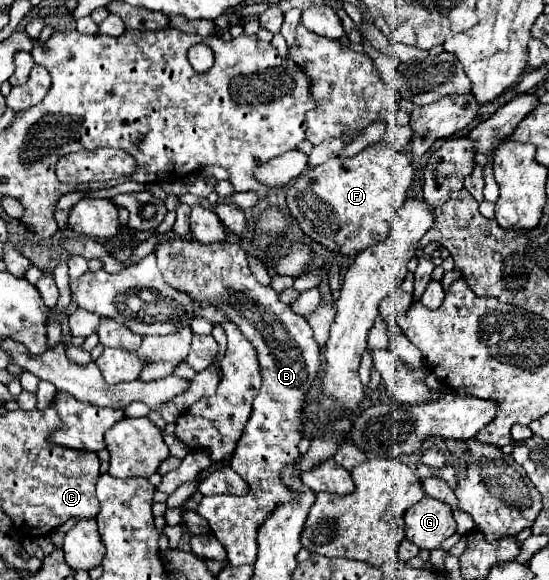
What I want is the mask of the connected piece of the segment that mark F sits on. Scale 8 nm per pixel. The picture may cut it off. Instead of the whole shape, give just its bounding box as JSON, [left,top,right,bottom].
[287,146,415,256]

